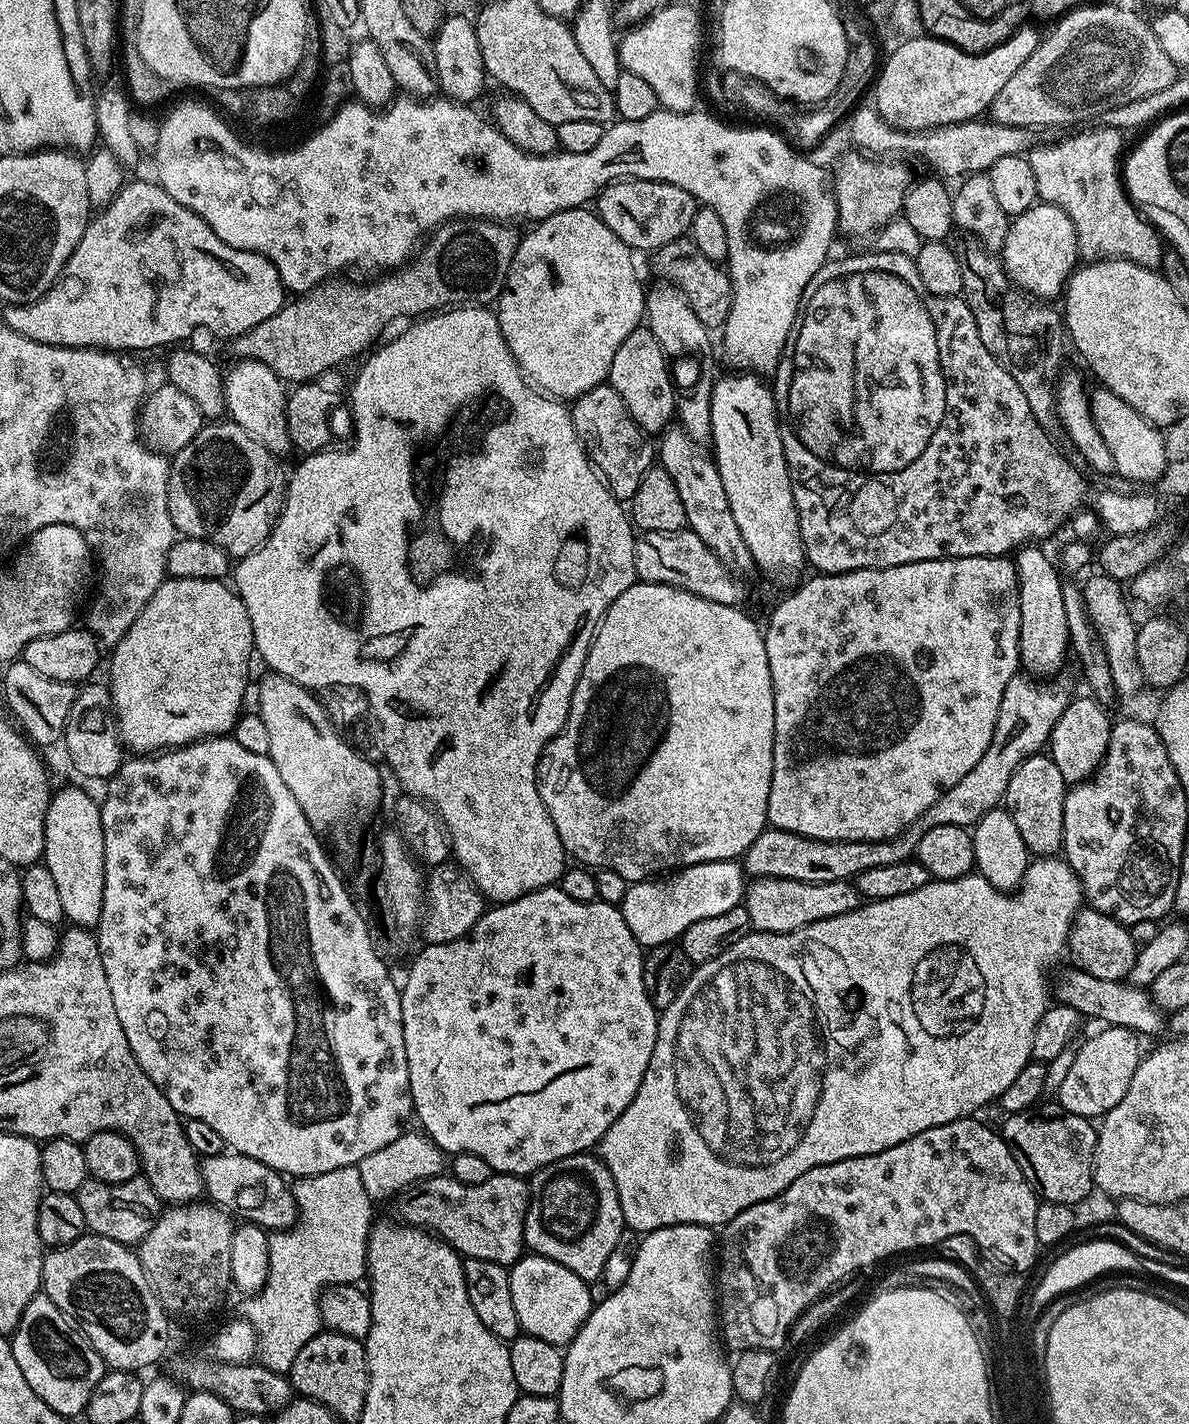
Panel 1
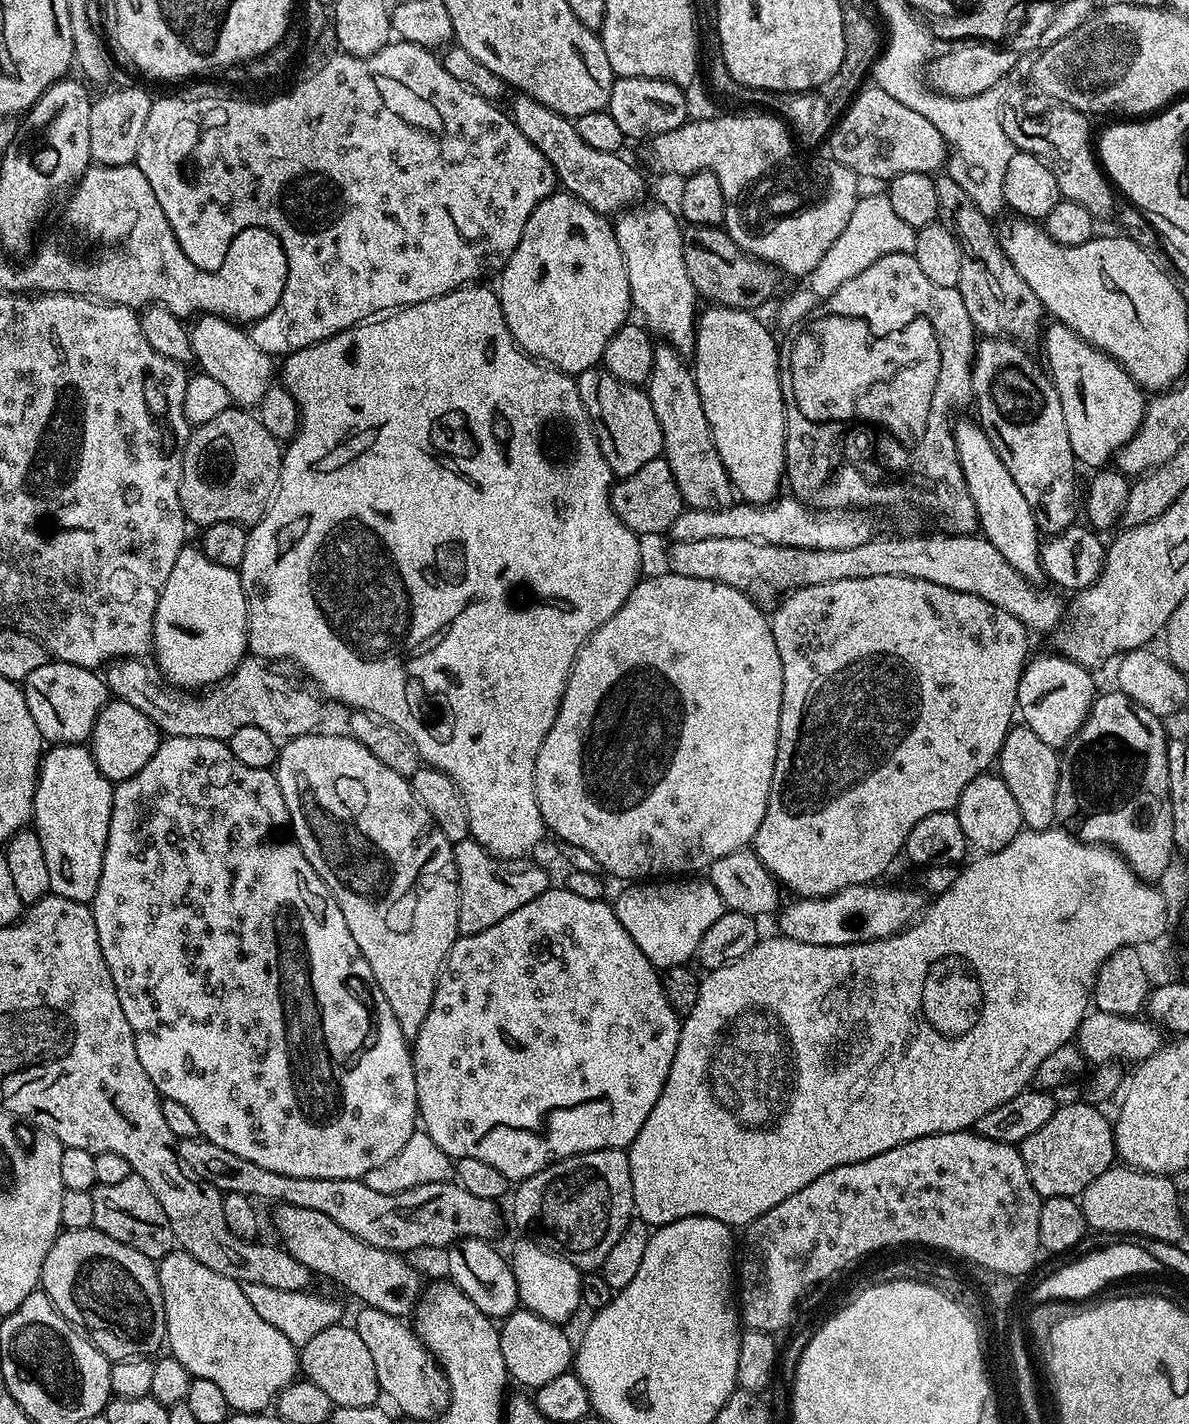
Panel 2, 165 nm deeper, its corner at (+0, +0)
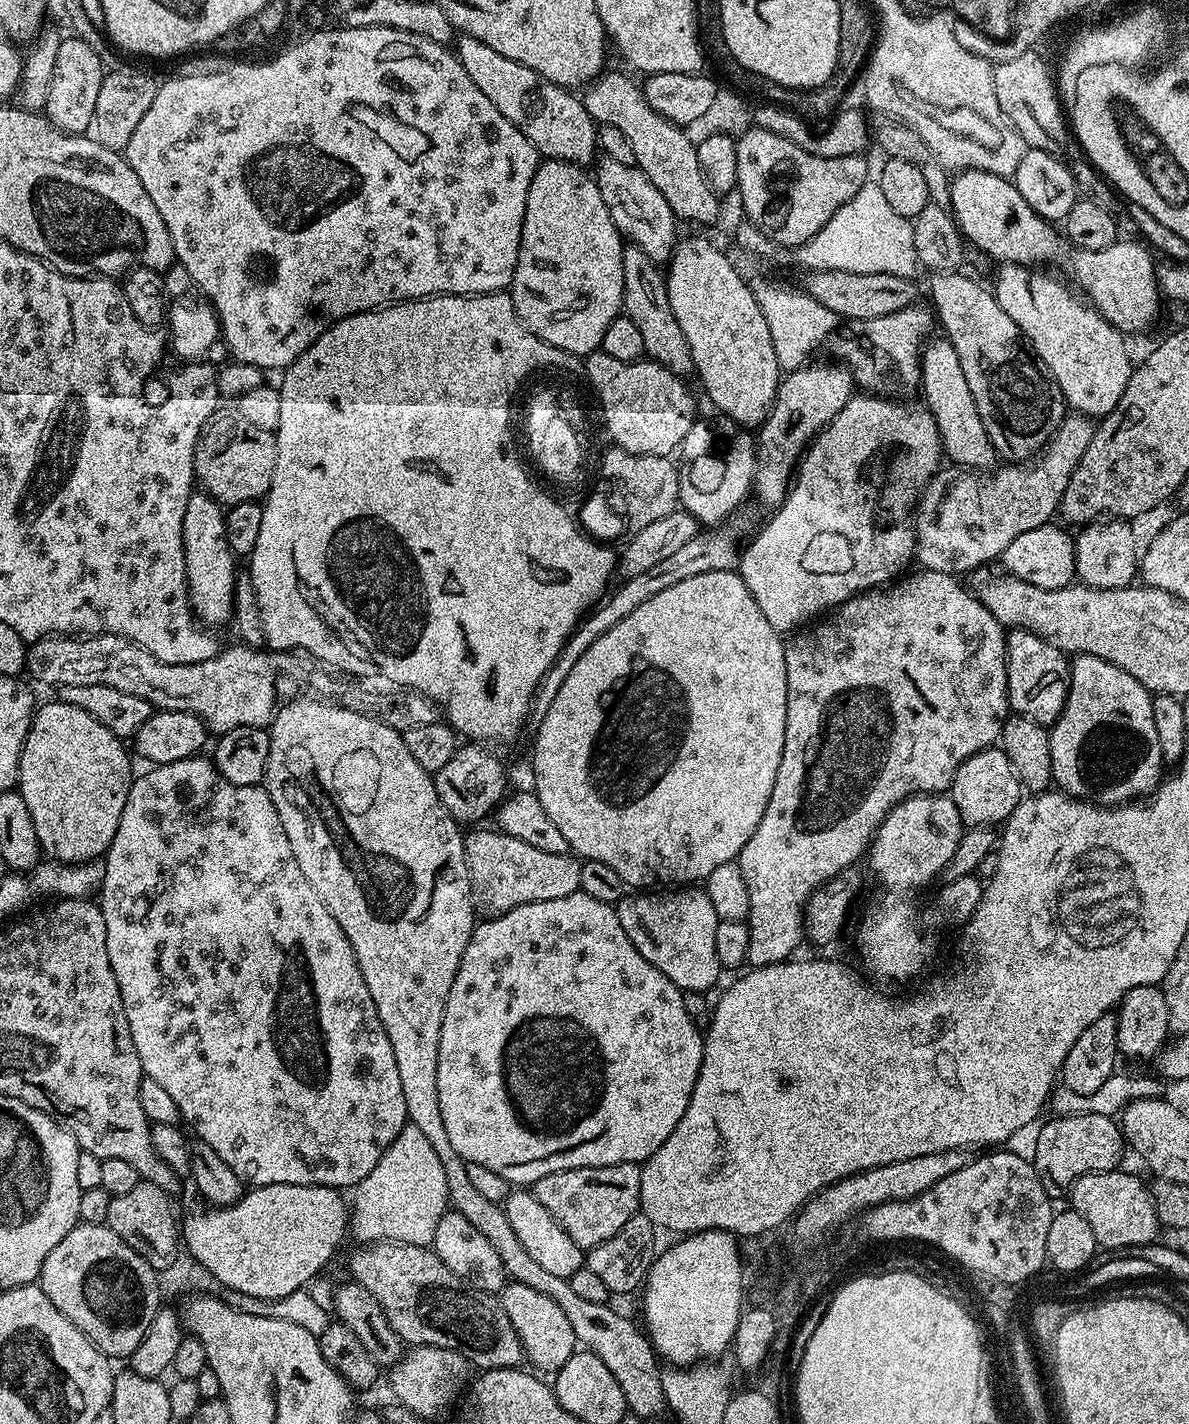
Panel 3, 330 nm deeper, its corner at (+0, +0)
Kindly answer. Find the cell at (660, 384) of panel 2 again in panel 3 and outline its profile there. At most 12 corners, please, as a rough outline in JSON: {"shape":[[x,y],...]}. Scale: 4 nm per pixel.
{"shape":[[625,247],[623,315],[644,356],[693,371],[668,281],[641,248]]}

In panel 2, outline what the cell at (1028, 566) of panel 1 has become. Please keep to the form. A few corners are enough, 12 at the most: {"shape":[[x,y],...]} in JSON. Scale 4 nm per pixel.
{"shape":[[975,419],[952,437],[979,531],[1033,582],[1042,533]]}

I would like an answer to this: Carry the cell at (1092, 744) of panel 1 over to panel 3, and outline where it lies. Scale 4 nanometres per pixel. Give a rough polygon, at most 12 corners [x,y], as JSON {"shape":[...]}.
{"shape":[[1007,633],[1008,707],[1045,726],[1068,697],[1070,660]]}

